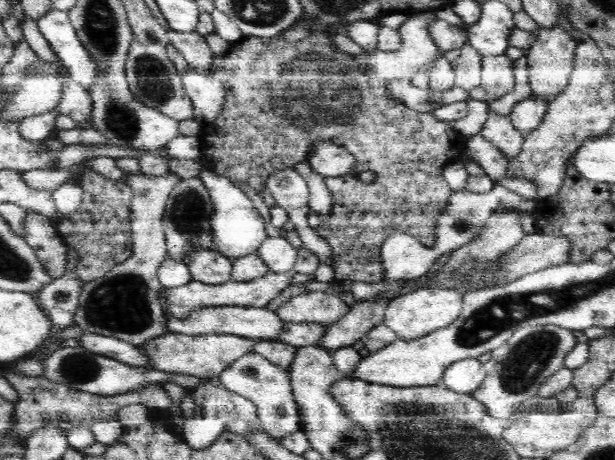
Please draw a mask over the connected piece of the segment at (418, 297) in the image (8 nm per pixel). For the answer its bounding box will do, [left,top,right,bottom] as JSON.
[384,287,464,340]

